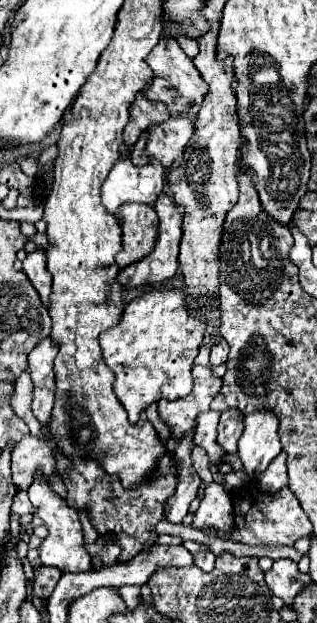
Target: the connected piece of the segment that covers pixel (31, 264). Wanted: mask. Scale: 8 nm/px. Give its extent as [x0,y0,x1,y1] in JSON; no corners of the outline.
[23,247,51,305]

